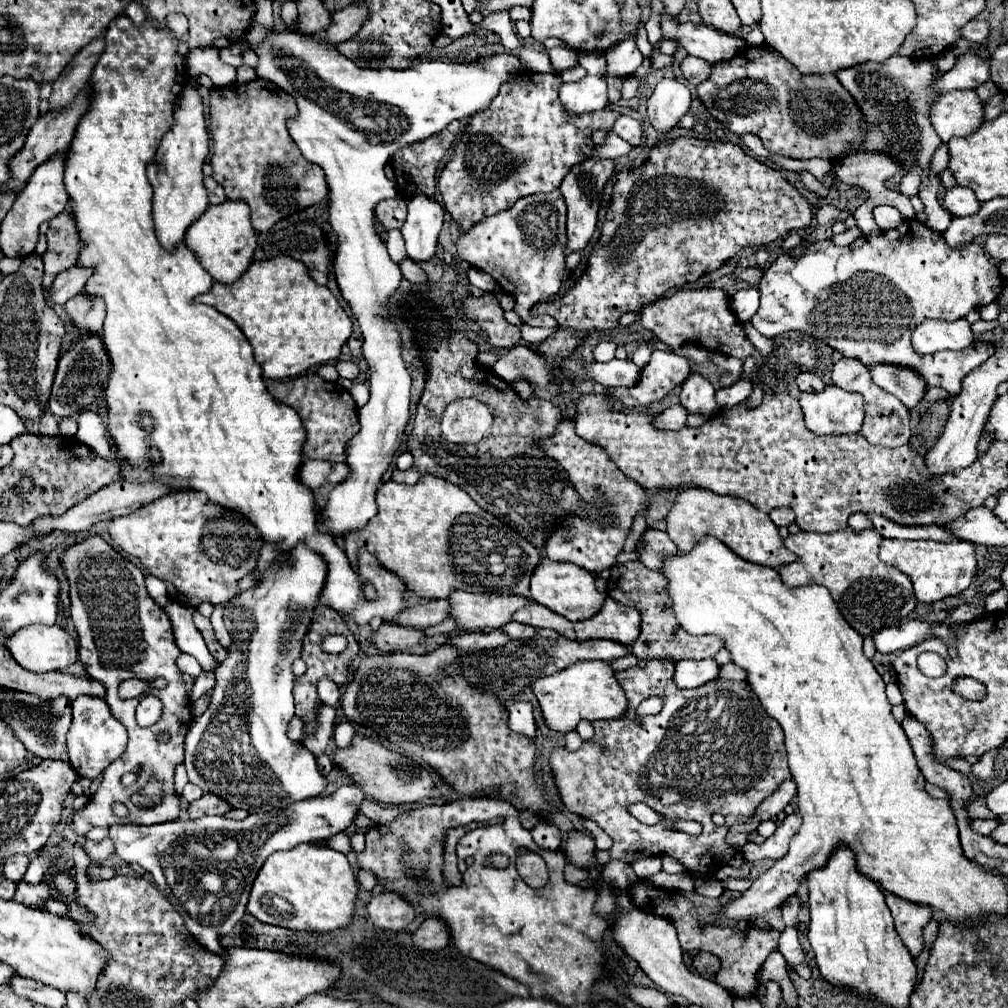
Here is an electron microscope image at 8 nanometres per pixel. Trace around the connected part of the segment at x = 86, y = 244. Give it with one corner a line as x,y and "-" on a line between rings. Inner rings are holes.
120,14
110,22
104,42
106,48
94,64
88,82
92,90
90,106
80,118
66,152
64,186
72,200
70,210
82,238
76,266
94,270
84,286
84,294
102,298
106,304
102,340
110,354
112,370
104,398
108,402
110,436
118,444
120,454
128,458
124,480
158,480
176,488
206,492
212,502
250,518
264,534
266,542
278,542
280,552
288,552
298,542
306,542
308,548
320,552
328,560
328,576
322,590
322,602
326,606
340,614
348,614
358,626
366,626
374,616
392,624
392,620
406,610
406,586
398,576
384,570
366,550
360,550
360,570
356,572
334,538
318,532
314,494
298,480
302,444
306,440
300,416
268,394
262,382
262,368
254,360
252,346
246,342
242,330
218,310
194,302
194,296
204,294
214,282
206,268
200,266
196,254
186,242
176,244
174,250
166,250
156,238
152,220
154,192
146,176
146,166
154,162
158,142
172,126
176,98
188,82
184,58
178,54
172,34
152,18
142,22
142,26
134,26
130,18
-
360,580
370,580
374,584
378,600
370,602
364,598

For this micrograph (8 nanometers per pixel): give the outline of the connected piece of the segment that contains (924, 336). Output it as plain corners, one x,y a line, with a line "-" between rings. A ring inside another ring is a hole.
964,318
956,322
926,320
912,334
912,346
920,354
934,354
938,350
964,350
972,342
974,334

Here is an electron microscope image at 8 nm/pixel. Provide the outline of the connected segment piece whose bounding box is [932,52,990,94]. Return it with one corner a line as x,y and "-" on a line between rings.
968,52
968,54
958,58
956,66
950,72
940,74
932,88
936,92
944,94
944,92
950,92
950,90
978,88
986,80
990,80
990,62

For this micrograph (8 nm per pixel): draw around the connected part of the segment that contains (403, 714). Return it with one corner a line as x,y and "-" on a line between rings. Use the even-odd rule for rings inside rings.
450,644
428,654
366,656
360,660
352,682
344,688
340,708
348,720
384,736
404,754
424,758
457,792
476,797
483,791
510,800
520,812
530,810
540,818
552,814
534,780
536,744
508,728
508,710
498,704
494,694
476,690
462,676
442,676
442,668
456,662
456,658
458,652

